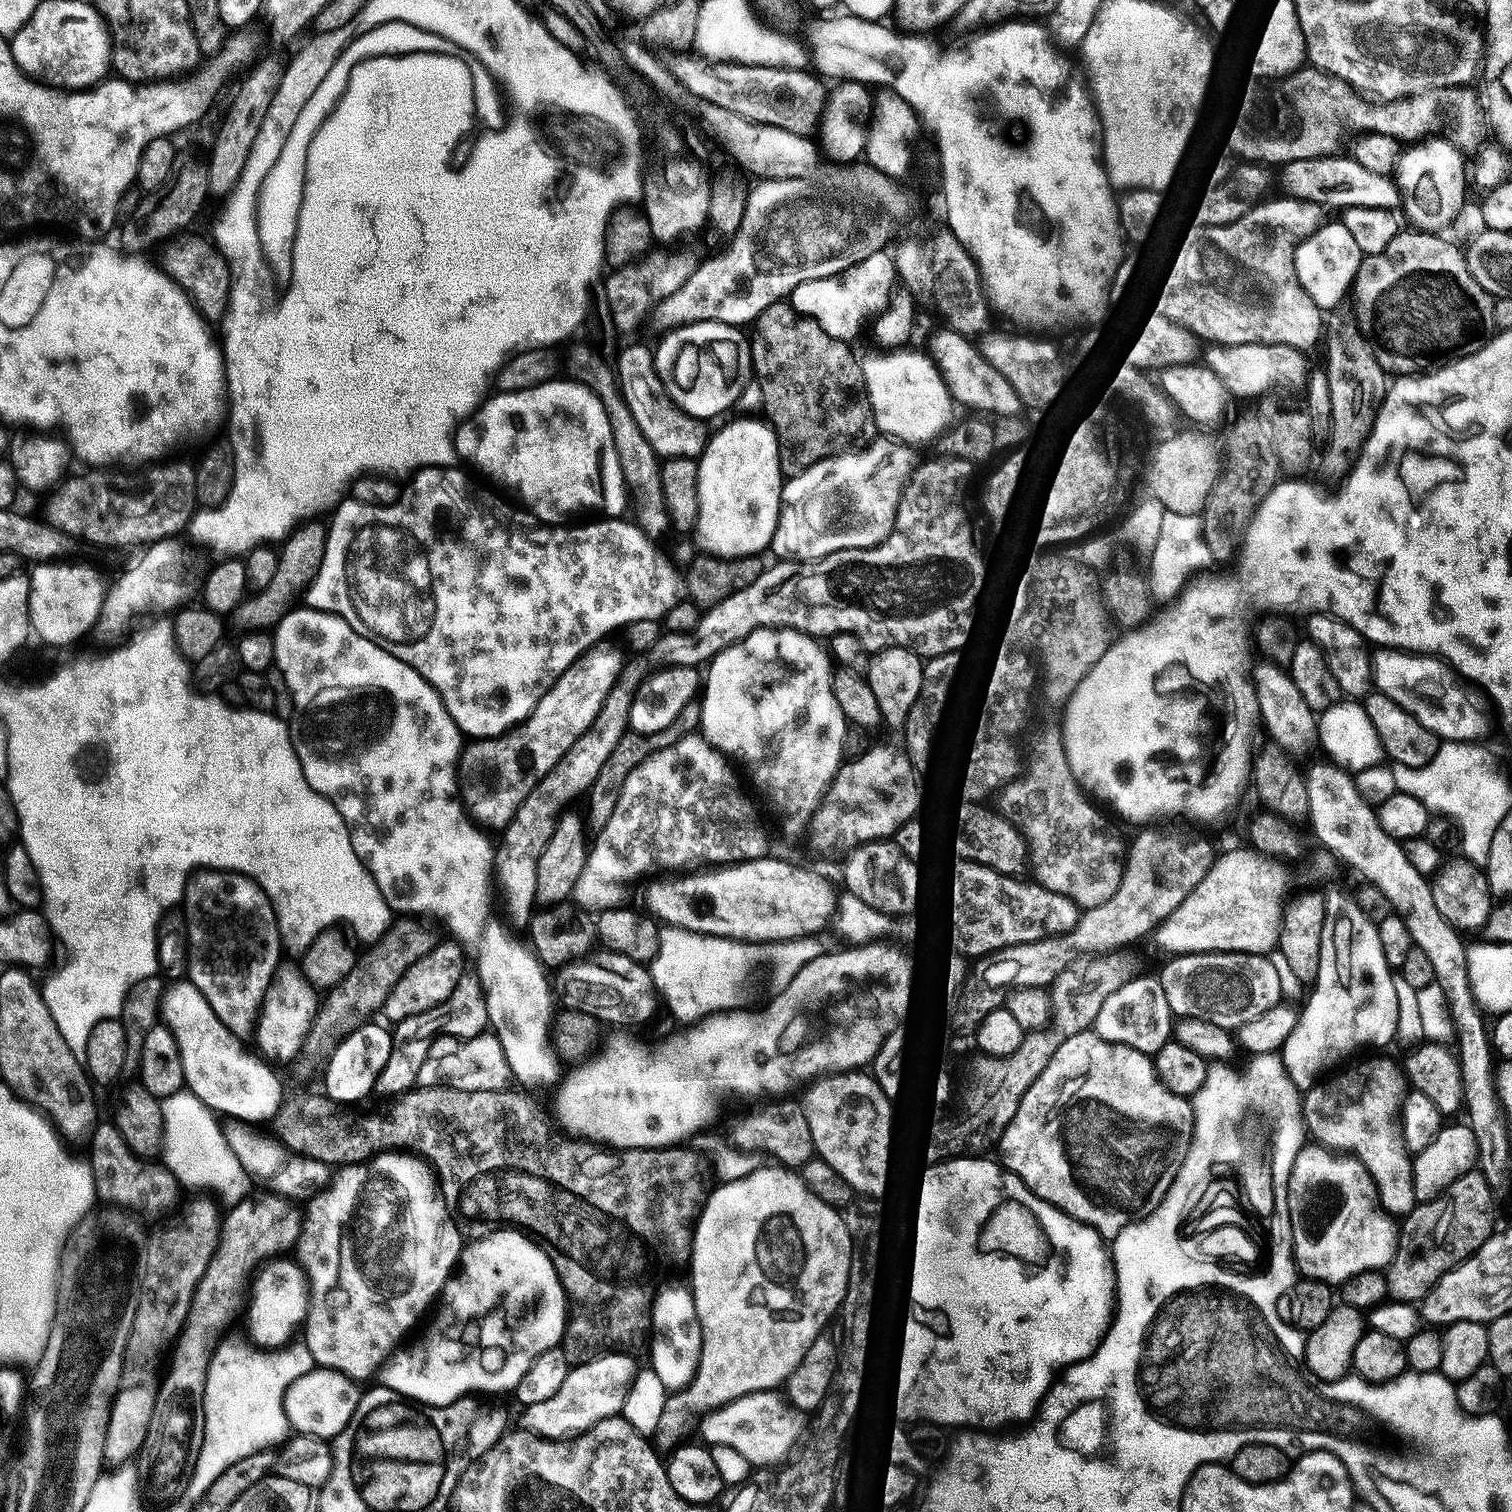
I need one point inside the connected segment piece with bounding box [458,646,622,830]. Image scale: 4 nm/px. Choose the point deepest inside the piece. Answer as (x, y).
(495, 774)

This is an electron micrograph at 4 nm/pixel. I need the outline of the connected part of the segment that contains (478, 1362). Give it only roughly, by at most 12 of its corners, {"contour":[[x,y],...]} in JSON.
{"contour":[[511,1226],[465,1248],[379,1383],[435,1408],[511,1393],[563,1341],[550,1258]]}

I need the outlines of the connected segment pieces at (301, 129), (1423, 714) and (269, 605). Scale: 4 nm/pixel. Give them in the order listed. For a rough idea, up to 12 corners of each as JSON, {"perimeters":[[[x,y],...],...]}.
{"perimeters":[[[395,20],[361,32],[303,104],[256,194],[273,277],[292,274],[310,142],[352,68],[448,56],[451,43]],[[1384,648],[1375,687],[1441,741],[1480,742],[1488,712],[1443,659]],[[305,522],[279,545],[270,586],[230,614],[241,633],[275,629],[322,566],[327,527]]]}

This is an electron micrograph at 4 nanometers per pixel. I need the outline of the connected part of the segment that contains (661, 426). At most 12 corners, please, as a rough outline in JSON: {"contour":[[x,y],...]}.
{"contour":[[651,347],[614,361],[620,392],[657,457],[699,457],[705,421],[668,397]]}

